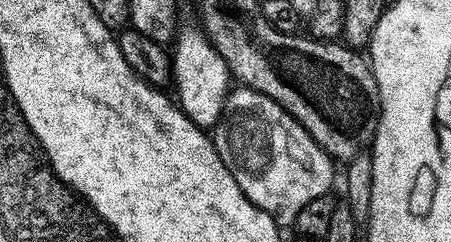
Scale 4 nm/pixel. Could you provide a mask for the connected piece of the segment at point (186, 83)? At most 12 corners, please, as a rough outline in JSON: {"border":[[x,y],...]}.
{"border":[[181,27],[170,52],[178,107],[215,129],[230,73],[203,27]]}

